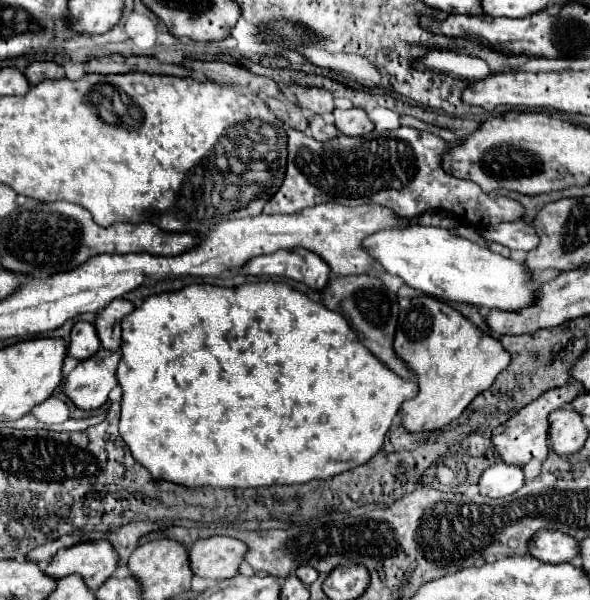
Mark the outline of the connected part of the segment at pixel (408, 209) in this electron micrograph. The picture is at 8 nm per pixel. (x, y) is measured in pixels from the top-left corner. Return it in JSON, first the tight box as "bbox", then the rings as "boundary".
{"bbox":[263,127,523,227],"boundary":[[[399,127],[395,131],[383,131],[383,133],[371,131],[363,137],[339,135],[339,139],[335,137],[329,143],[319,143],[309,133],[289,129],[287,137],[289,137],[289,159],[287,159],[285,181],[281,189],[273,195],[273,199],[265,203],[263,213],[267,215],[277,215],[277,213],[291,215],[295,211],[303,211],[303,207],[313,207],[313,205],[331,201],[331,203],[341,203],[341,205],[351,205],[351,207],[365,205],[365,203],[379,203],[407,219],[419,217],[421,213],[435,211],[435,209],[455,213],[455,209],[461,207],[467,221],[479,227],[523,219],[523,205],[519,201],[505,197],[505,195],[497,195],[497,193],[485,193],[473,181],[463,181],[463,179],[455,179],[453,175],[447,175],[441,163],[443,163],[443,155],[449,153],[455,147],[455,143],[447,143],[433,133],[411,129],[411,127]]]}

